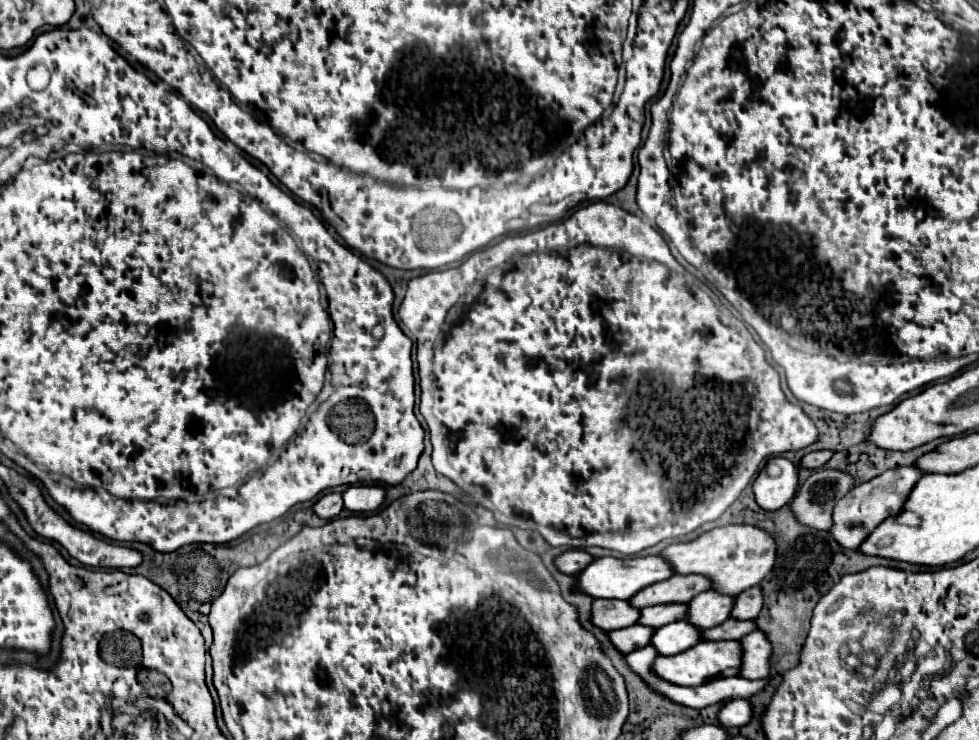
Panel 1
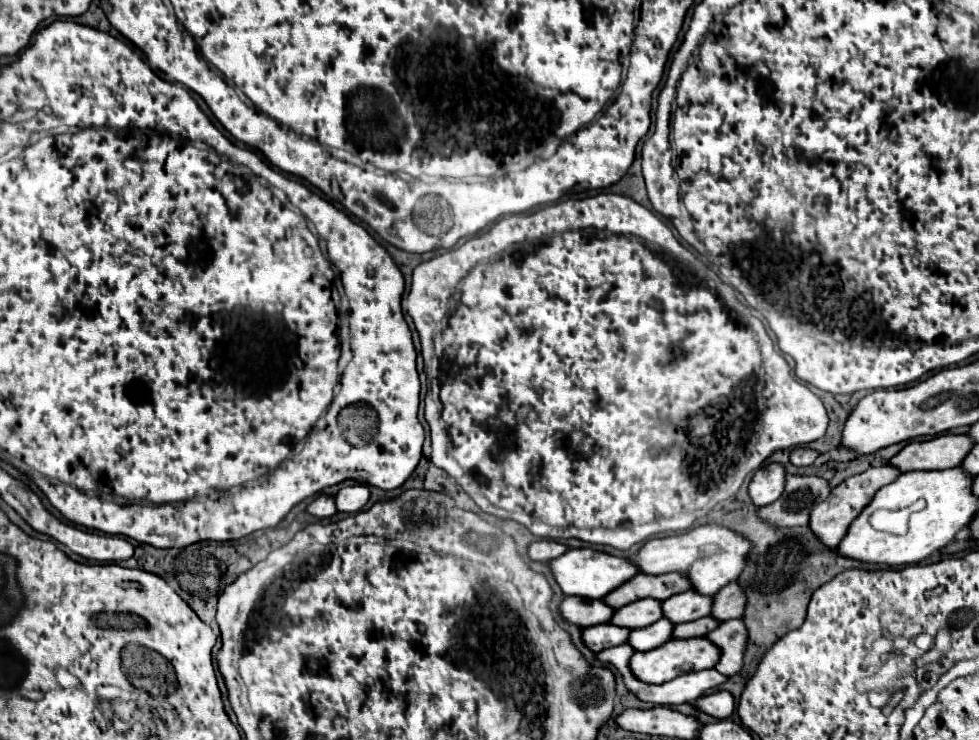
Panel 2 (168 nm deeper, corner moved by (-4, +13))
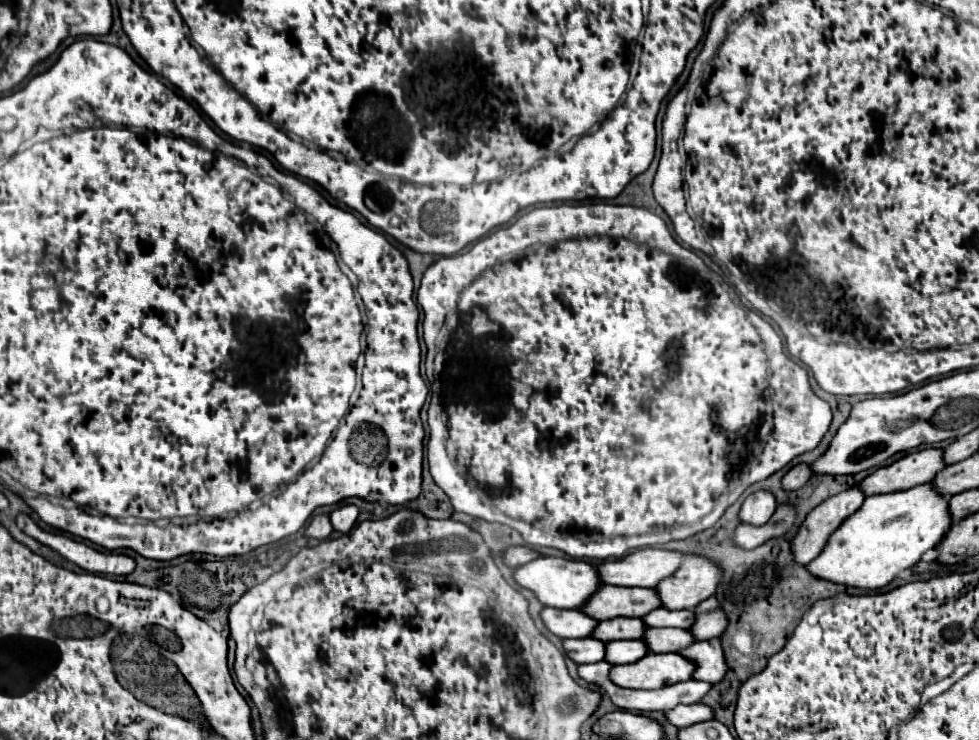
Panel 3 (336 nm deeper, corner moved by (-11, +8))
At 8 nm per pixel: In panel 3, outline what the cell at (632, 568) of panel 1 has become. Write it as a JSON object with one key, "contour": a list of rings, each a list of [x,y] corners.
{"contour":[[[538,557],[532,563],[526,563],[524,567],[518,567],[514,571],[514,579],[536,593],[536,597],[542,601],[542,605],[558,607],[558,609],[578,609],[602,583],[598,581],[598,567],[580,561],[580,559],[566,559],[566,557]]]}

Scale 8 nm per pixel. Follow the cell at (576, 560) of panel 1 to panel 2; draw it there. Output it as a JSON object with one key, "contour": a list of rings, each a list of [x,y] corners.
{"contour":[[[539,540],[539,542],[533,542],[529,548],[527,548],[527,556],[531,560],[537,560],[537,562],[549,562],[553,560],[555,556],[561,556],[567,548],[563,544],[557,544],[553,540]]]}

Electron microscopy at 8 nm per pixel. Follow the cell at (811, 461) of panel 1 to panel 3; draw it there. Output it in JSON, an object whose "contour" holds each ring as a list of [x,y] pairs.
{"contour":[[[798,463],[798,465],[794,465],[786,475],[784,475],[784,479],[782,479],[782,487],[784,489],[800,489],[808,479],[812,477],[812,471],[810,471],[810,465],[808,463]]]}

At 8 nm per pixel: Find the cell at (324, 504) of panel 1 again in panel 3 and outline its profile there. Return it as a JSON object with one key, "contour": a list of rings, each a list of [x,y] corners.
{"contour":[[[322,513],[322,515],[316,515],[316,517],[310,521],[310,525],[308,525],[308,529],[306,529],[306,537],[326,539],[326,537],[328,537],[332,531],[334,531],[334,529],[332,529],[330,517]]]}

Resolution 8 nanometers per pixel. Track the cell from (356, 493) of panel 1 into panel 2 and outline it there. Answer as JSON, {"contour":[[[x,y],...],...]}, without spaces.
{"contour":[[[355,484],[339,490],[339,494],[335,496],[335,506],[339,512],[355,514],[367,504],[367,500],[369,500],[369,488],[363,484]]]}

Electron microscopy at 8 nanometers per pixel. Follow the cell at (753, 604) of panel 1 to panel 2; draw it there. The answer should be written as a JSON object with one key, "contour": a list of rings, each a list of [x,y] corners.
{"contour":[[[735,582],[723,586],[715,596],[713,596],[713,608],[711,616],[717,622],[727,622],[733,618],[741,618],[743,614],[743,592]]]}

